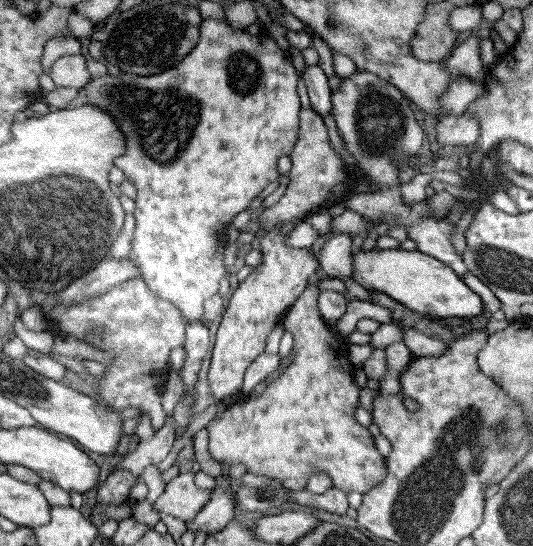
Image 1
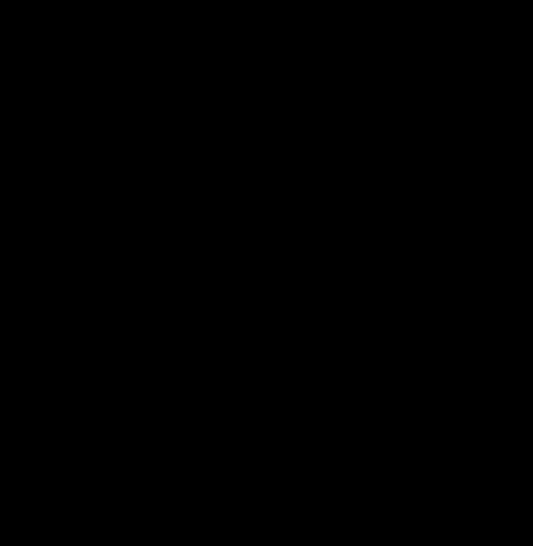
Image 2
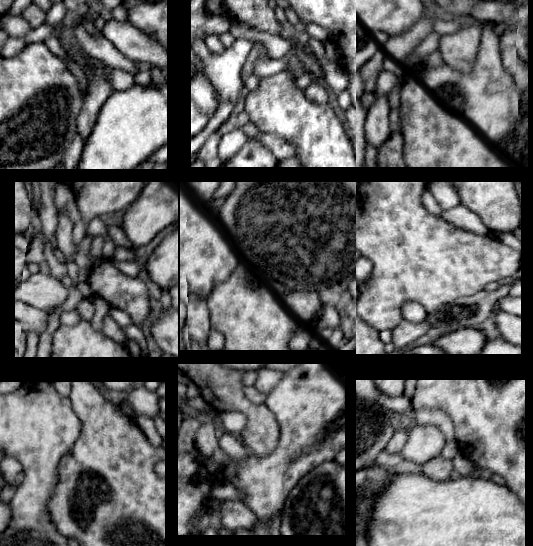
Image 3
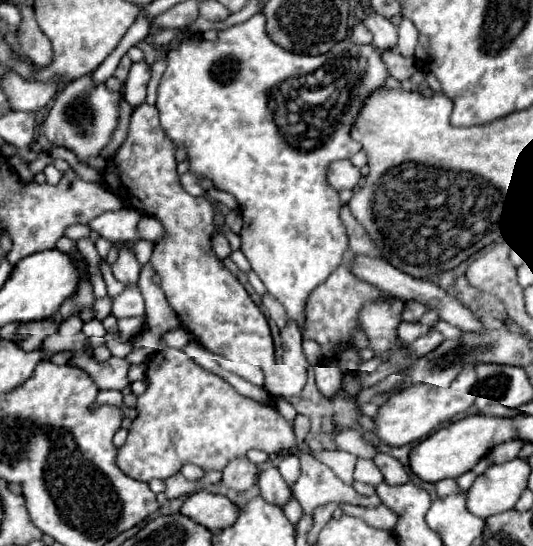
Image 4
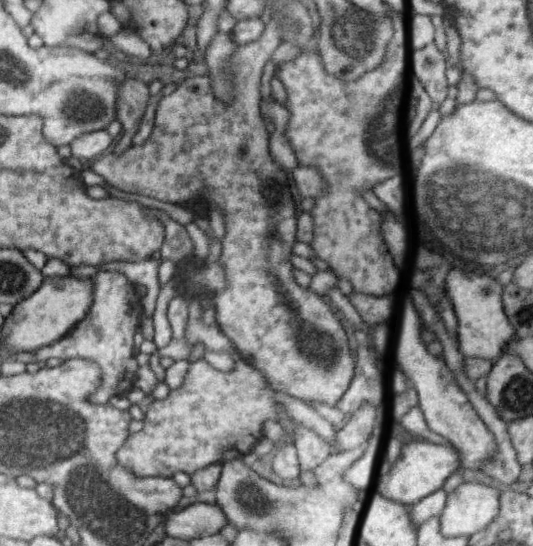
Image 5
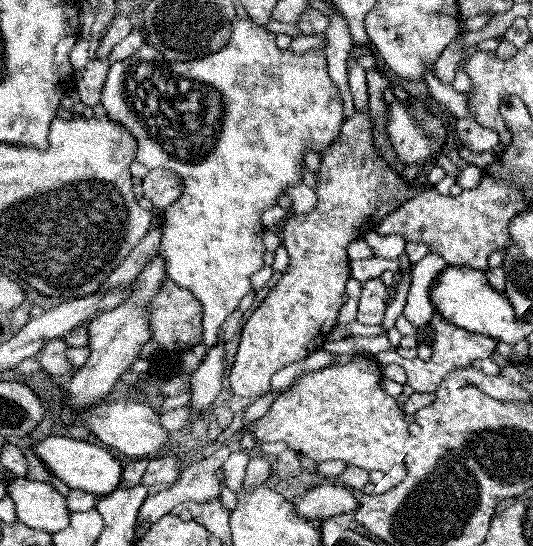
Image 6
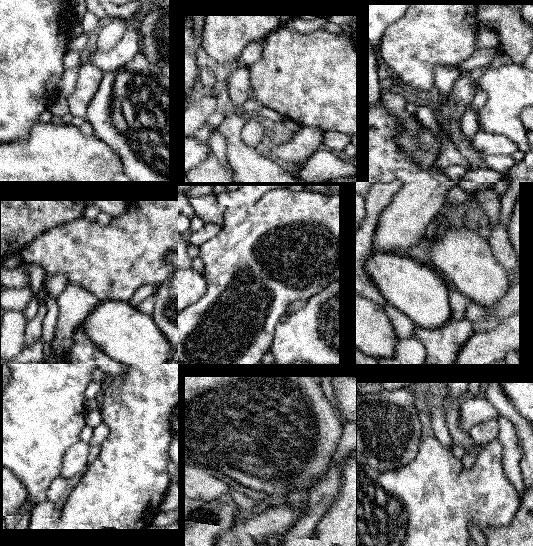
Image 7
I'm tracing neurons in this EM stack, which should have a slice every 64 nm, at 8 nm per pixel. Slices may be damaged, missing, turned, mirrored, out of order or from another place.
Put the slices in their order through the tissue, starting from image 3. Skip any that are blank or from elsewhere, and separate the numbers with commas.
3, 1, 4, 6, 7, 5

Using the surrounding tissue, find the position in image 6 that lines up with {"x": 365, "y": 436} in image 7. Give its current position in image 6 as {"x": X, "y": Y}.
{"x": 170, "y": 32}

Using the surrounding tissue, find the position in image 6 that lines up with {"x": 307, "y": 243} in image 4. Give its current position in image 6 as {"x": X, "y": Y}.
{"x": 198, "y": 252}

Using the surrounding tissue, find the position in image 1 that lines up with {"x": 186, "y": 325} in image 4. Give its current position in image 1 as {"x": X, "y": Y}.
{"x": 283, "y": 325}

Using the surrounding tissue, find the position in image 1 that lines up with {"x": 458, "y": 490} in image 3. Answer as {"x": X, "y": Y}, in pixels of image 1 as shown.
{"x": 54, "y": 121}

